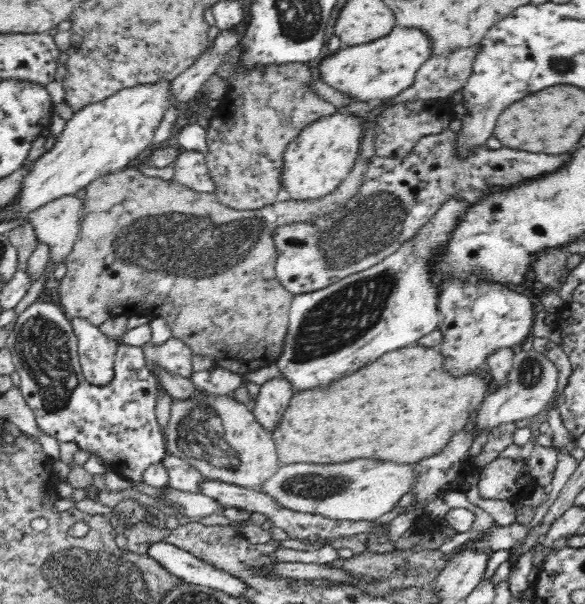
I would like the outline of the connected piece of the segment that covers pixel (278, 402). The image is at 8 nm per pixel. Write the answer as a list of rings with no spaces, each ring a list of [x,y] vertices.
[[[283,374],[261,385],[259,395],[256,397],[257,402],[252,408],[257,422],[264,425],[267,432],[271,433],[273,425],[280,423],[283,411],[287,409],[293,397],[293,391],[292,384]]]

